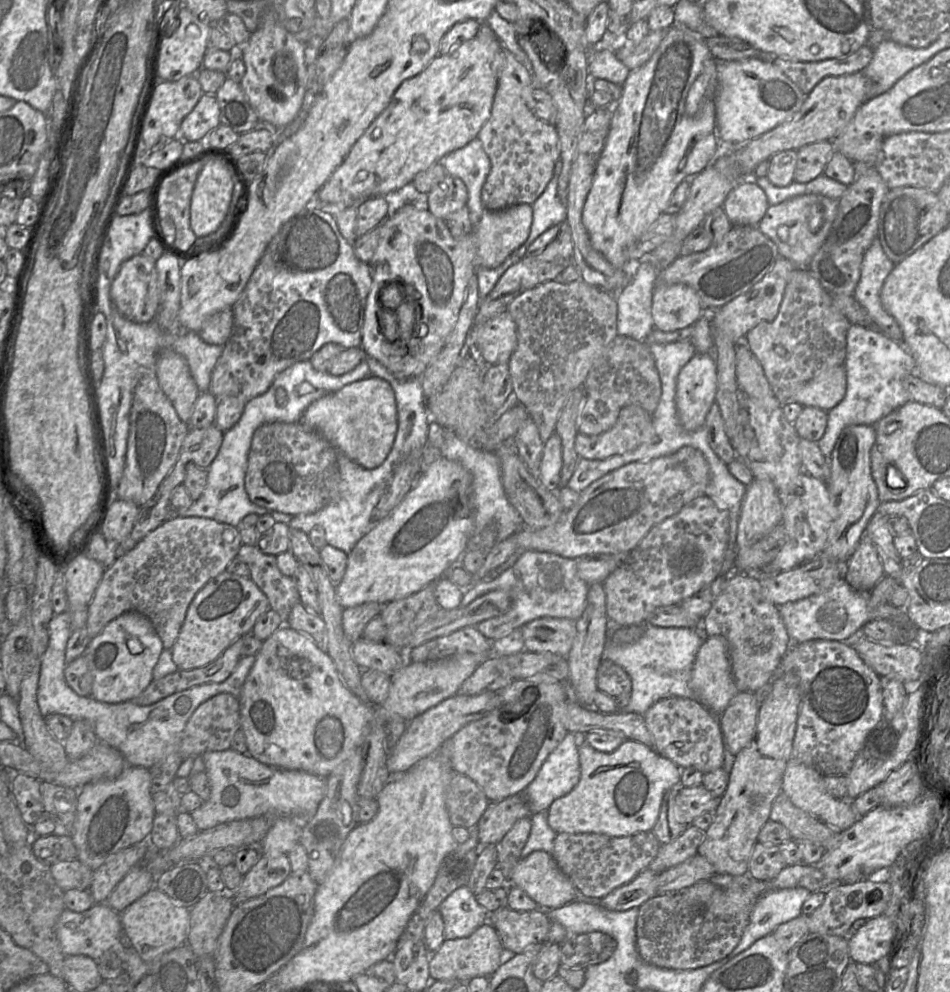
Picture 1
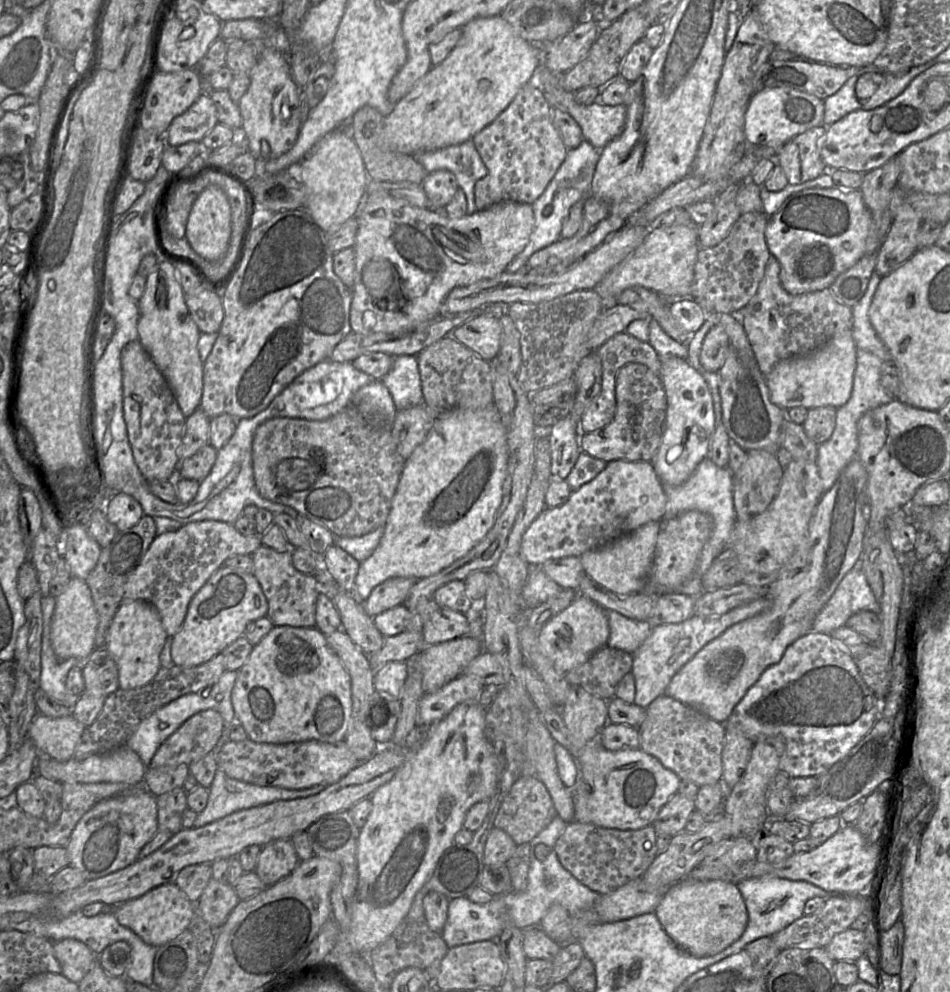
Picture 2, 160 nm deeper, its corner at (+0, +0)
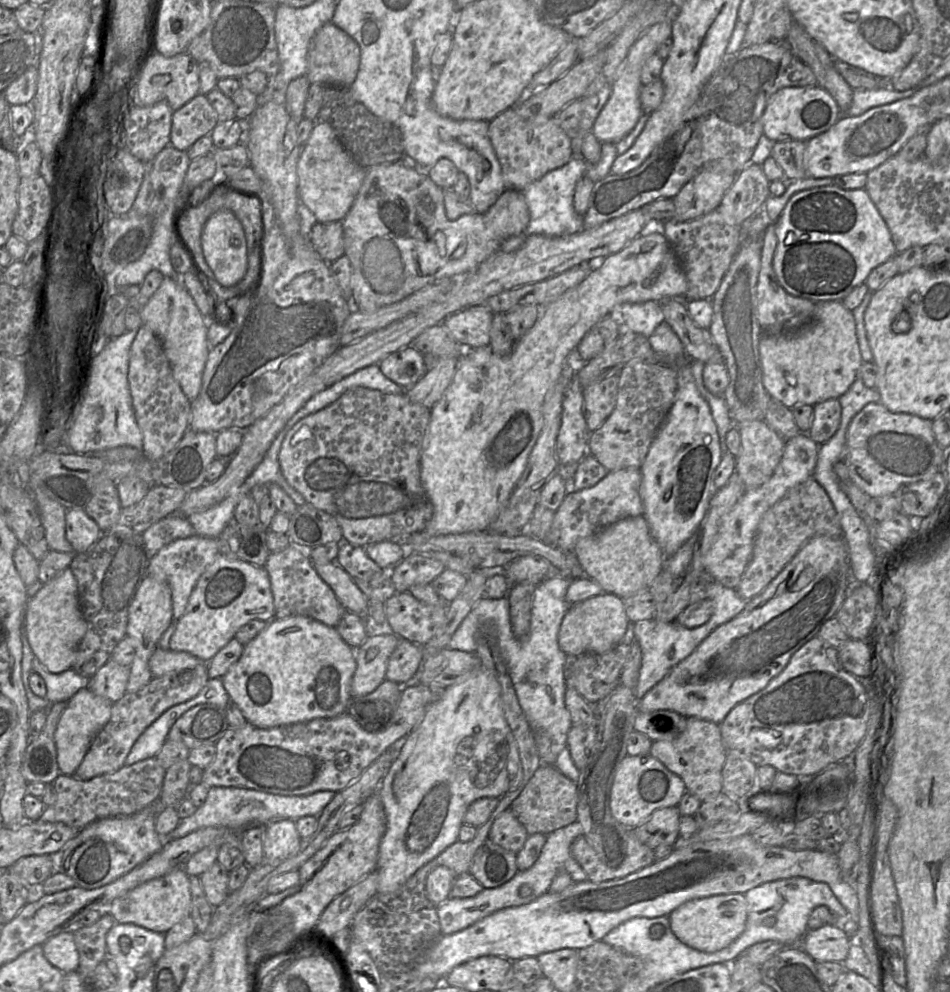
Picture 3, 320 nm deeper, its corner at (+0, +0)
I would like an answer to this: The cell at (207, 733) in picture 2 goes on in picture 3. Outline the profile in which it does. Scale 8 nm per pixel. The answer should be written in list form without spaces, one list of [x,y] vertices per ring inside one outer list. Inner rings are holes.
[[[199,704],[176,721],[168,739],[183,742],[192,750],[204,745],[216,745],[229,727],[226,709],[215,704]]]

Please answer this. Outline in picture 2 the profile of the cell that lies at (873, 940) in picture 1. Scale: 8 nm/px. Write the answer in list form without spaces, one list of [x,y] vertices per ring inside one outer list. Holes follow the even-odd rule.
[[[848,928],[836,934],[825,949],[835,961],[855,962],[865,954],[864,931]]]

